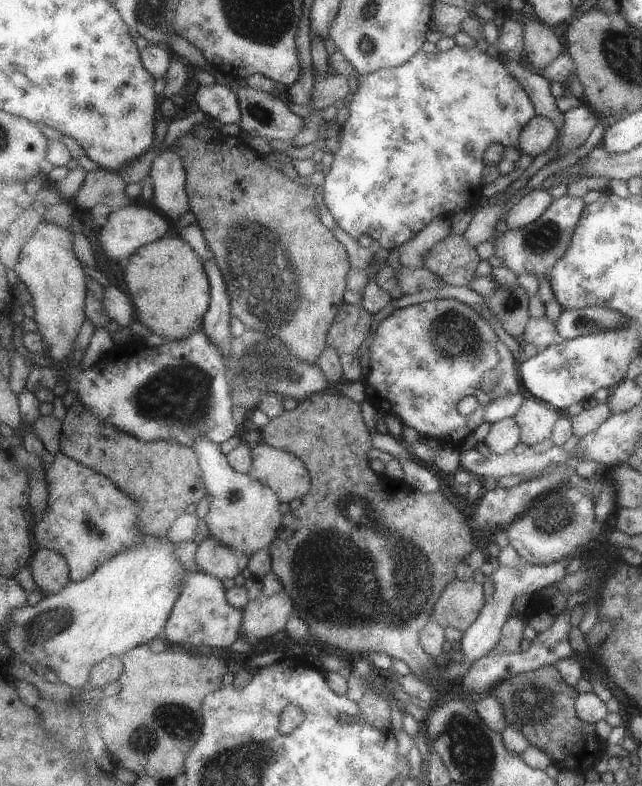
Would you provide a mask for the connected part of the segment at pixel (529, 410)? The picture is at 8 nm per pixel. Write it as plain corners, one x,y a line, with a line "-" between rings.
539,397
524,398
521,408
514,414
521,429
520,442
527,447
551,438
555,423
562,412

